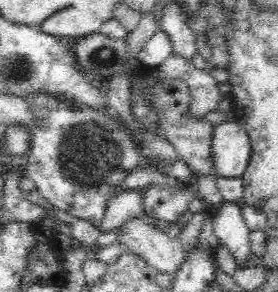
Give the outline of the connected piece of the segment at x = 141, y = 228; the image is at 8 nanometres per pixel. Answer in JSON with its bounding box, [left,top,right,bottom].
[120,218,186,274]

